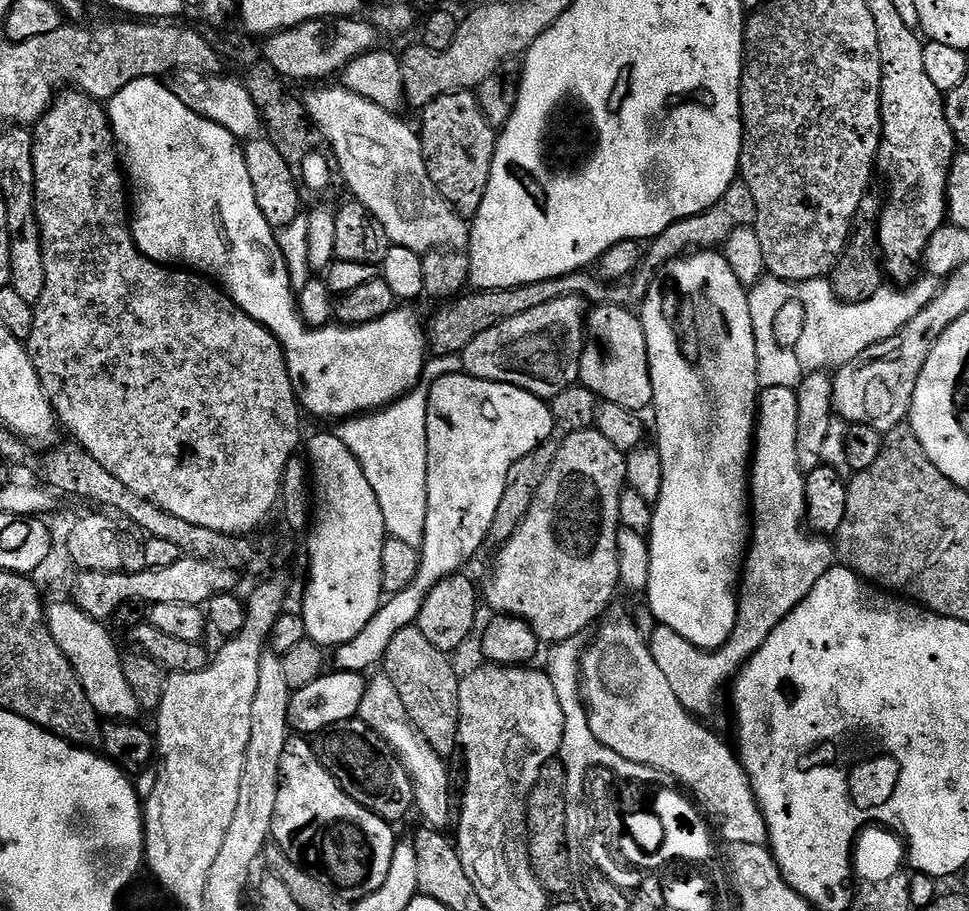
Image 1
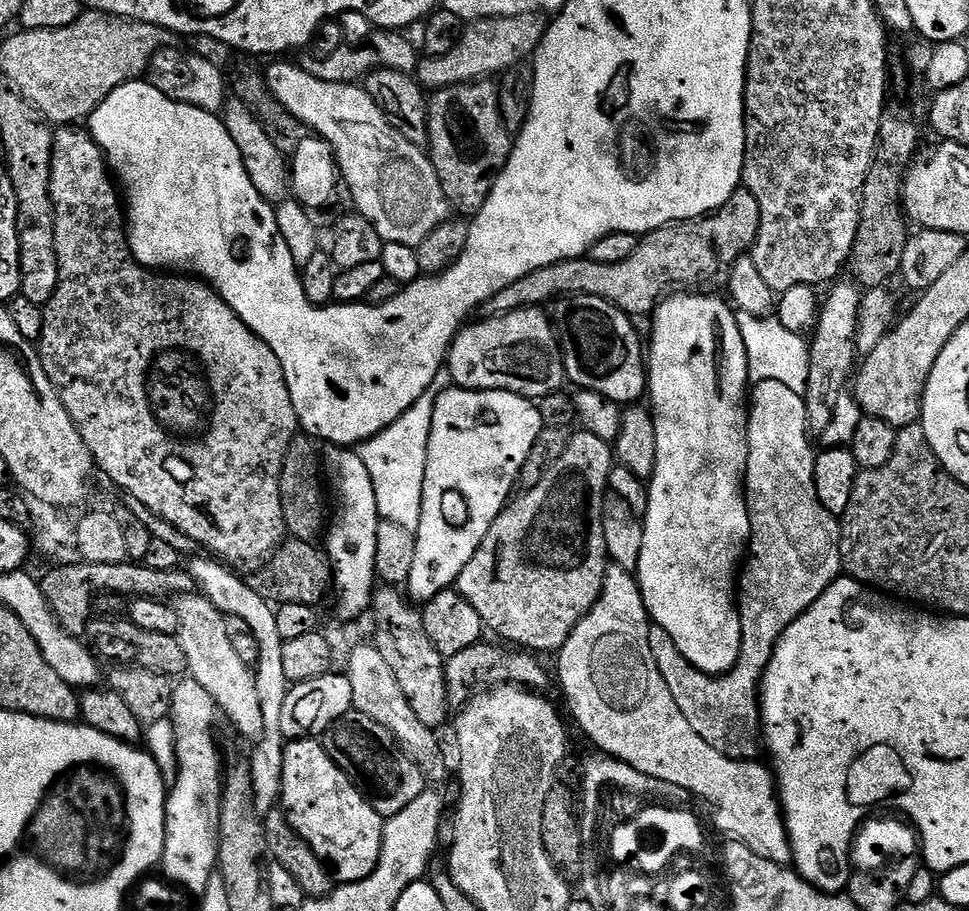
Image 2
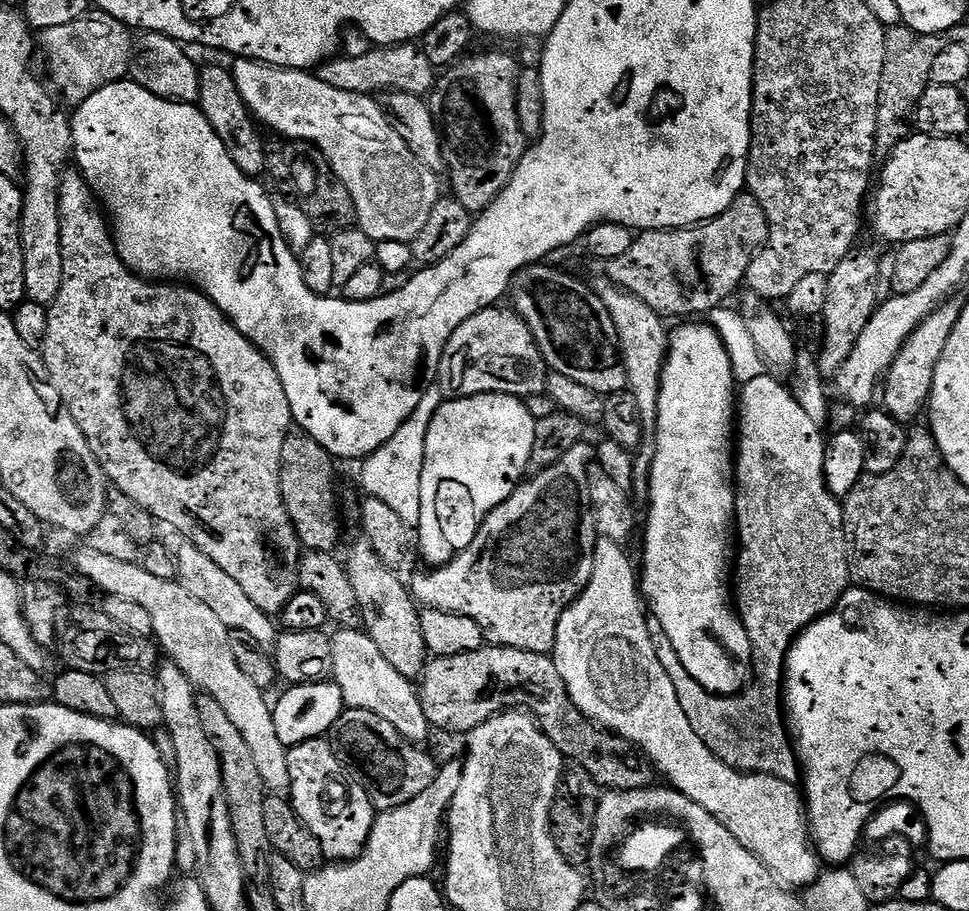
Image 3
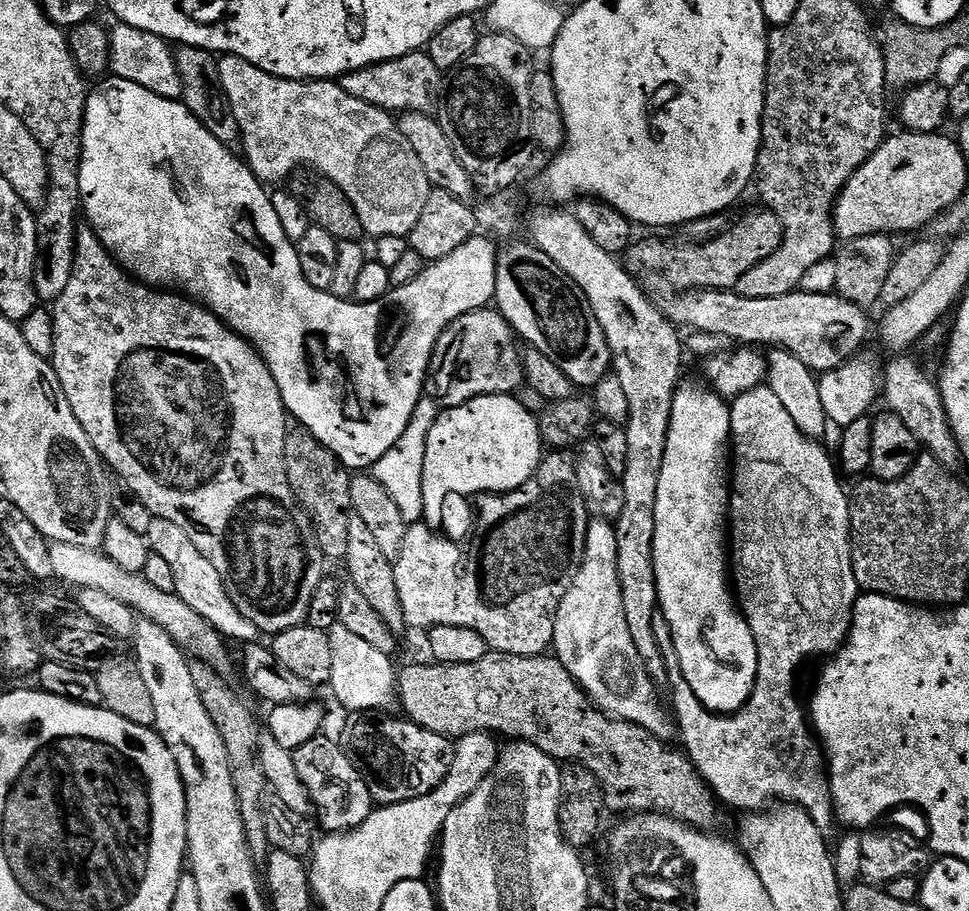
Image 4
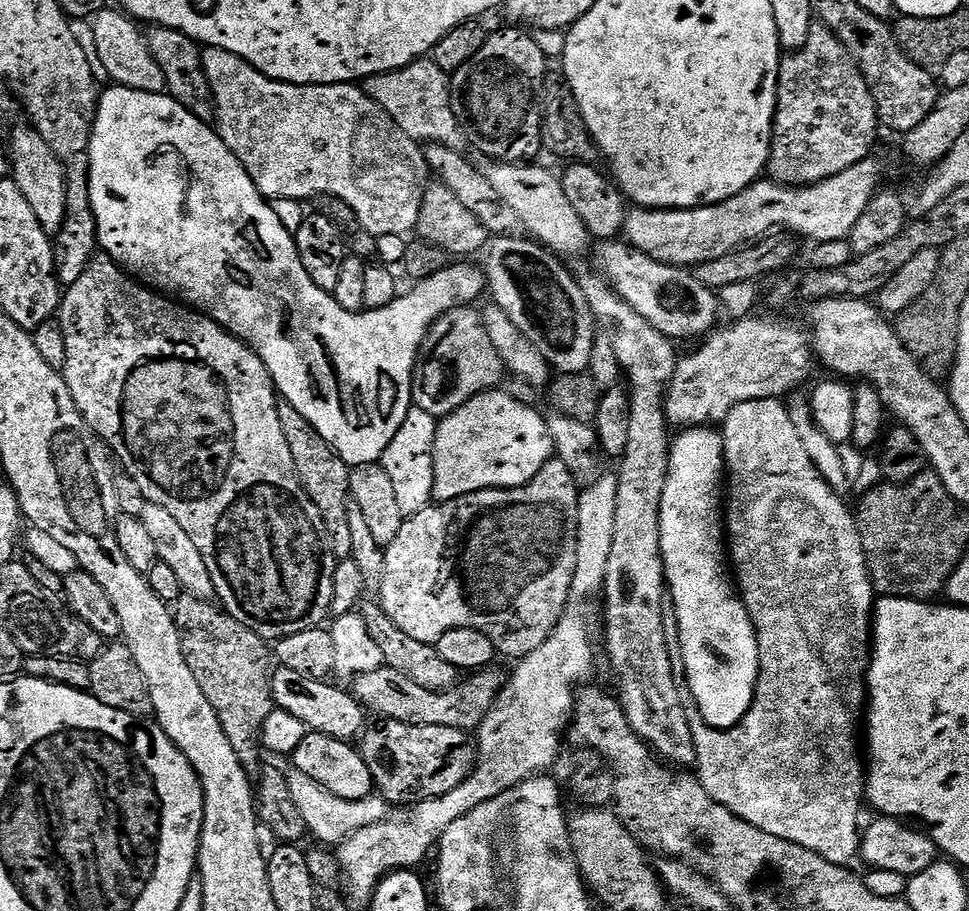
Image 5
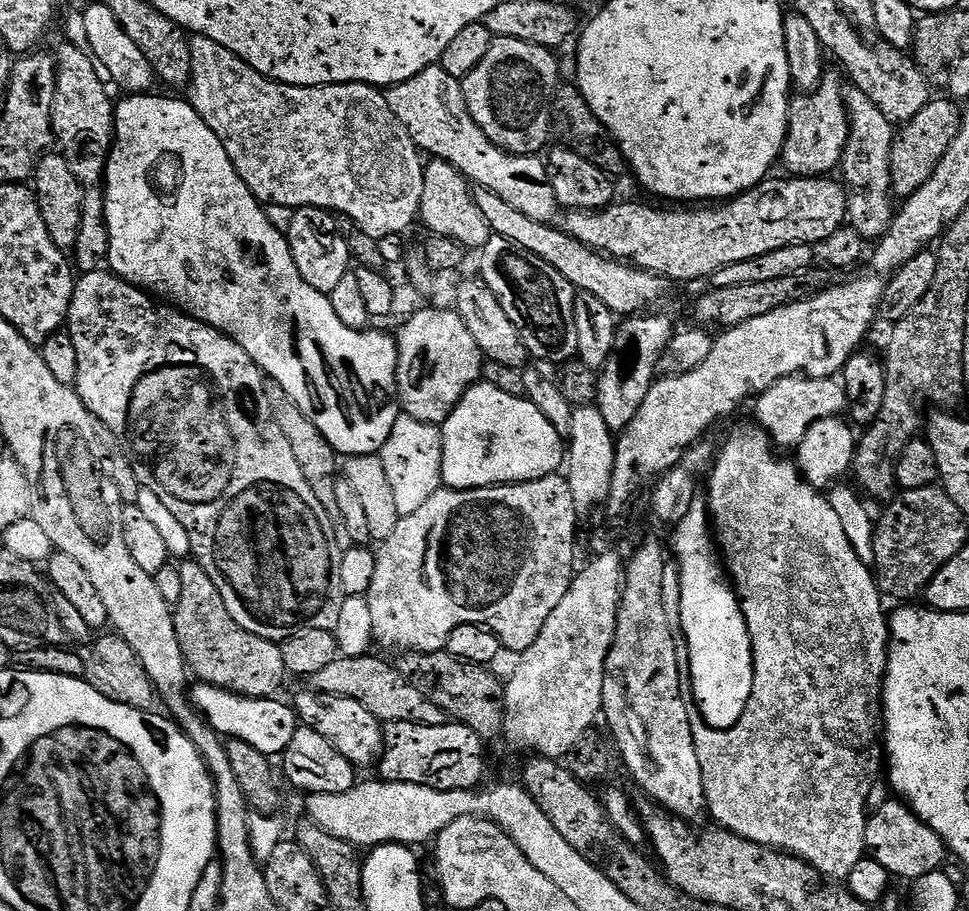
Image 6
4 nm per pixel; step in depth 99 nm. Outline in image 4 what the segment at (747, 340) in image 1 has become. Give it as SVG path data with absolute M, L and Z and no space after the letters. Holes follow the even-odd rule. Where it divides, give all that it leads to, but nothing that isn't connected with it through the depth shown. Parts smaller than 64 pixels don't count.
M703 383L688 384L676 389L674 406L670 414L670 430L666 438L666 454L662 458L662 478L658 478L658 502L656 503L656 529L654 530L654 574L658 586L658 608L662 613L662 620L668 623L670 639L674 642L674 650L678 654L678 662L686 682L690 682L690 690L694 690L696 700L709 712L717 714L731 714L736 712L752 697L756 685L756 675L760 659L758 646L750 626L744 620L744 613L740 611L734 599L733 589L730 587L730 441L732 438L732 409L726 403L725 397L709 390Z

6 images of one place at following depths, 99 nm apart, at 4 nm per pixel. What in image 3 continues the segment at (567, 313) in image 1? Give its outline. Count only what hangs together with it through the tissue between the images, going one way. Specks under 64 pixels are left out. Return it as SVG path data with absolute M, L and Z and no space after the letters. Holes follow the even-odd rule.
M493 306L474 314L474 318L466 318L454 330L440 359L438 386L448 398L483 392L527 398L547 389L549 371L530 326L511 307Z

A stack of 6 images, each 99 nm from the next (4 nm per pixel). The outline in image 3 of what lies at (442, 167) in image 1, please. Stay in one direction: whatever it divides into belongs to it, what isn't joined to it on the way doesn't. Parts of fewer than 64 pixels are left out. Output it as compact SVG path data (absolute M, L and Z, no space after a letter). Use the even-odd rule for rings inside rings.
M480 52L477 56L466 59L452 64L437 79L436 87L430 93L430 107L434 114L434 122L440 131L446 177L448 176L449 182L452 183L451 195L458 202L462 202L462 206L466 206L468 212L480 214L496 201L496 196L510 182L518 162L522 162L525 152L530 147L530 138L522 130L522 122L518 120L518 67L516 68L515 58L508 52Z

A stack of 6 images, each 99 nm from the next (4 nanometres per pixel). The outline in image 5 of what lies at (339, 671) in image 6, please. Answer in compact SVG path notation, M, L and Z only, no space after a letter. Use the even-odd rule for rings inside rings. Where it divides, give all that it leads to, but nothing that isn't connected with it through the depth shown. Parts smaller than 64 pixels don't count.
M387 666L375 668L369 672L359 672L351 677L350 691L369 713L384 720L397 720L407 724L425 724L426 726L450 726L463 732L479 729L480 723L496 703L496 695L506 683L506 676L496 666L481 668L467 678L461 679L455 686L445 692L428 690L418 682L410 682L406 674Z

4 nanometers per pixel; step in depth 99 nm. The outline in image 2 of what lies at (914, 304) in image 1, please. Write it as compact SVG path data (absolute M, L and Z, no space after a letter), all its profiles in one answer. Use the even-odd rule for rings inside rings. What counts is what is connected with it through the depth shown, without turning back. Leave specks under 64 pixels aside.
M739 313L737 320L746 345L749 381L754 384L779 382L794 393L803 395L810 374L809 341L801 333L786 330L774 316L756 317Z

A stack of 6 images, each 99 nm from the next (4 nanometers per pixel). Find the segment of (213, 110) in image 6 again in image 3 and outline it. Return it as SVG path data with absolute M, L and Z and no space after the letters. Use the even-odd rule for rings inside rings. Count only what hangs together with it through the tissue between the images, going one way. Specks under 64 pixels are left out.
M237 59L233 64L236 65L231 65L230 71L234 82L238 86L238 94L242 94L248 111L265 129L268 127L272 132L280 131L288 140L305 140L308 144L317 144L320 147L319 155L327 160L328 167L342 182L342 186L346 186L346 190L350 190L350 198L354 198L354 206L356 207L356 223L371 240L377 242L381 240L407 240L410 242L419 234L422 226L426 226L426 222L430 222L430 210L434 210L436 203L442 199L440 184L436 181L439 180L437 173L431 172L426 166L422 166L422 162L418 162L418 158L414 158L414 154L410 154L410 146L392 129L392 124L388 121L388 117L384 115L383 107L373 97L354 94L346 90L334 90L334 86L322 82L319 75L313 74L308 70L279 68L273 64L259 64L257 60Z

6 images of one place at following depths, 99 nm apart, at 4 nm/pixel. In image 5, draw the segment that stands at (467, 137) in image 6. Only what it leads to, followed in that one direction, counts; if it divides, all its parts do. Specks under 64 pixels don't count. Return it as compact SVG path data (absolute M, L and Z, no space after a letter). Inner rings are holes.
M421 58L398 70L374 74L363 81L363 90L368 97L407 134L410 139L421 145L441 144L453 150L465 147L464 129L456 118L456 109L452 107L452 85L449 73L443 72L432 58ZM492 162L487 165L489 168L483 169L483 174L501 196L502 202L514 206L514 214L518 214L521 229L536 243L544 245L549 252L560 258L580 256L584 251L585 255L590 248L590 237L586 226L582 226L582 218L578 218L574 206L570 206L570 198L566 198L566 190L562 190L560 185L560 176L538 165L536 162Z

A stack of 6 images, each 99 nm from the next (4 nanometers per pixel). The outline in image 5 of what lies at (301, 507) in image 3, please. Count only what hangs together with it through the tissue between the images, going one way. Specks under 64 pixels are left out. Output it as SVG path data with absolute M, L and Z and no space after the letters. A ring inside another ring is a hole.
M286 402L278 403L278 422L282 422L282 434L286 434L286 442L290 446L290 454L294 454L294 466L300 479L300 487L306 490L306 494L318 506L318 510L324 519L324 525L328 531L328 547L336 555L337 561L347 560L352 555L350 550L350 521L348 518L348 473L350 466L342 462L340 455L331 448L310 426L294 406Z

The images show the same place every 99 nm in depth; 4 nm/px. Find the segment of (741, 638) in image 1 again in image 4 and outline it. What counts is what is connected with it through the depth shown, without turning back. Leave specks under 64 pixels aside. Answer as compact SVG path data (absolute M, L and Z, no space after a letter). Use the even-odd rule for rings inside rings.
M761 386L744 392L731 401L732 409L732 438L730 441L730 568L734 573L734 596L738 601L738 607L744 613L744 620L750 626L750 630L756 639L758 646L758 674L756 675L756 685L752 691L752 697L734 713L717 714L709 712L702 706L702 702L696 700L694 690L690 690L690 682L680 669L678 654L674 650L674 642L670 638L661 638L658 642L658 650L666 662L668 678L667 687L672 687L671 711L674 713L675 721L678 723L678 734L684 742L683 751L705 784L712 789L716 798L724 805L730 804L734 808L748 808L744 810L756 810L767 805L768 799L772 802L783 802L794 804L798 808L804 808L810 814L810 818L821 830L828 830L834 824L834 808L830 803L830 792L826 787L826 760L822 755L821 745L810 727L809 717L806 715L806 708L800 705L800 700L796 697L796 675L800 672L800 667L807 662L811 656L831 657L844 647L848 632L852 629L852 607L856 604L856 597L861 595L858 582L854 578L854 566L852 565L852 523L850 522L850 506L848 505L850 496L840 485L841 473L834 463L833 457L824 447L820 440L812 440L802 430L798 430L794 418L782 406L782 402L774 395L774 390L766 386Z

